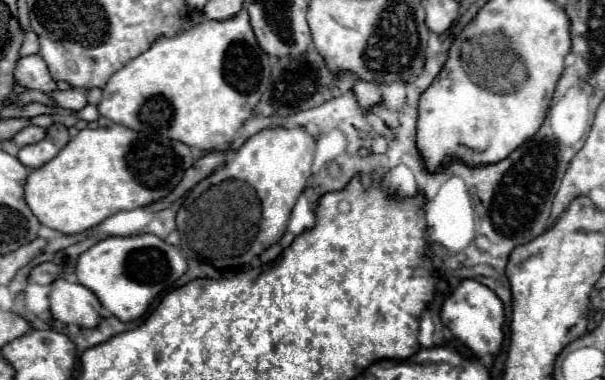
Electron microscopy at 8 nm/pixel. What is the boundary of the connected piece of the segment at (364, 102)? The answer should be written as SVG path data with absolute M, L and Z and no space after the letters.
M356 81L354 83L354 93L358 95L358 103L364 109L368 109L382 99L382 85L380 83L370 83L370 81Z

